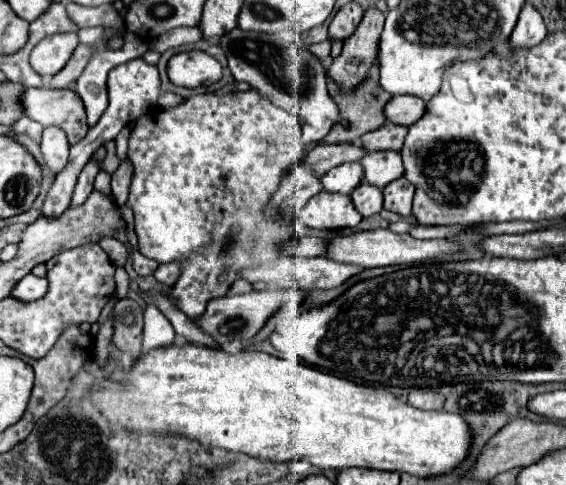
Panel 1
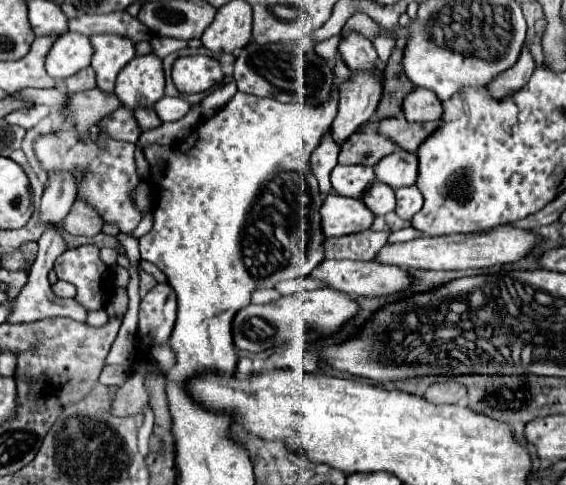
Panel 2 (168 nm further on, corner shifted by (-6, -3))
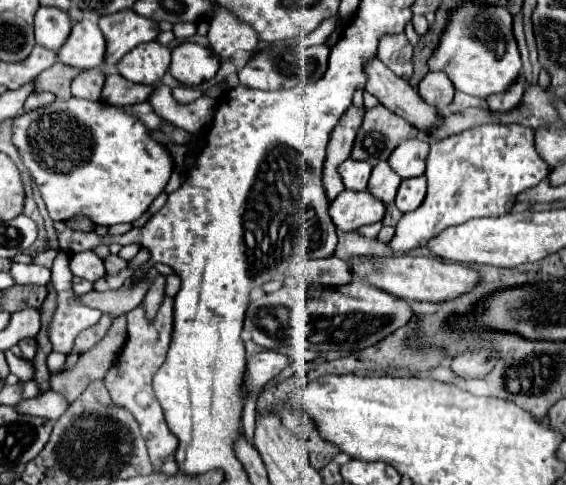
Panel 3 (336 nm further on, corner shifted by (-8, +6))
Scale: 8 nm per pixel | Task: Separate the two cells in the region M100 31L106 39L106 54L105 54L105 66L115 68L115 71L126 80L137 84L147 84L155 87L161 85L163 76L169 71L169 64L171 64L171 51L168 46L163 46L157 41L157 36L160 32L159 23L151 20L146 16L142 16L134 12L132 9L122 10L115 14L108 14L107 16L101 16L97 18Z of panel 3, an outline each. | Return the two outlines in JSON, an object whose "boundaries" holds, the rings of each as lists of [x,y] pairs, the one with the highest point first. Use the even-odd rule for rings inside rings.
{"boundaries":[[[[122,10],[97,18],[100,31],[106,39],[105,66],[114,67],[116,63],[135,46],[143,42],[157,40],[159,23],[134,12]]],[[[153,40],[135,46],[114,65],[114,68],[130,82],[155,87],[161,85],[163,76],[169,71],[169,64],[171,51],[168,46]]]]}

